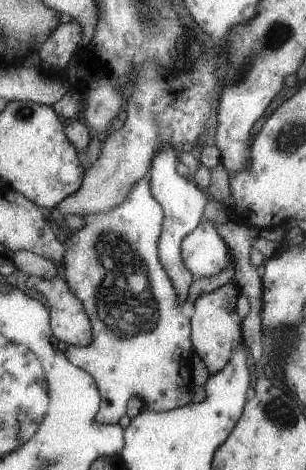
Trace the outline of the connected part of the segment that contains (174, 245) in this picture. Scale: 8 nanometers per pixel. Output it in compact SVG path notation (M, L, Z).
M164 143L159 146L155 156L151 158L147 176L149 177L151 195L156 199L156 202L159 202L163 209L162 232L158 240L159 261L162 263L163 269L175 287L177 301L181 306L186 301L188 289L192 288L190 282L192 282L193 276L190 276L190 271L184 266L180 247L183 238L191 230L194 230L196 225L202 220L203 210L210 198L194 182L190 182L188 178L176 174L174 168L176 168L176 154L170 148L170 143Z

